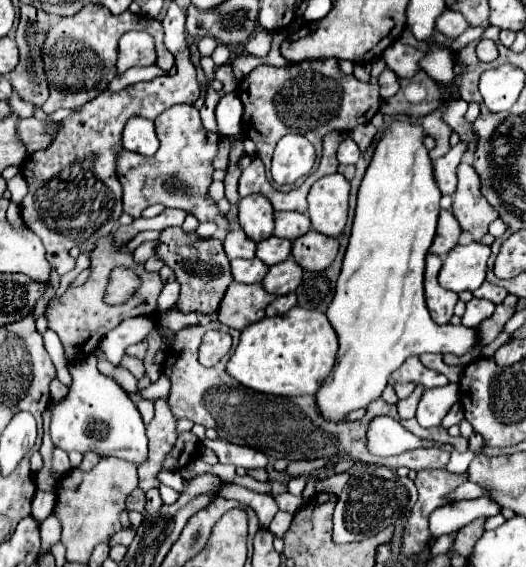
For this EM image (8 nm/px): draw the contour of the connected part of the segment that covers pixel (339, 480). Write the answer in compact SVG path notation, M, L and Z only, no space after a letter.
M339 473L339 475L331 475L329 479L325 479L325 481L319 481L319 485L317 485L317 491L323 491L323 489L329 489L329 493L339 493L343 487L345 487L345 483L349 481L349 475L347 473Z

